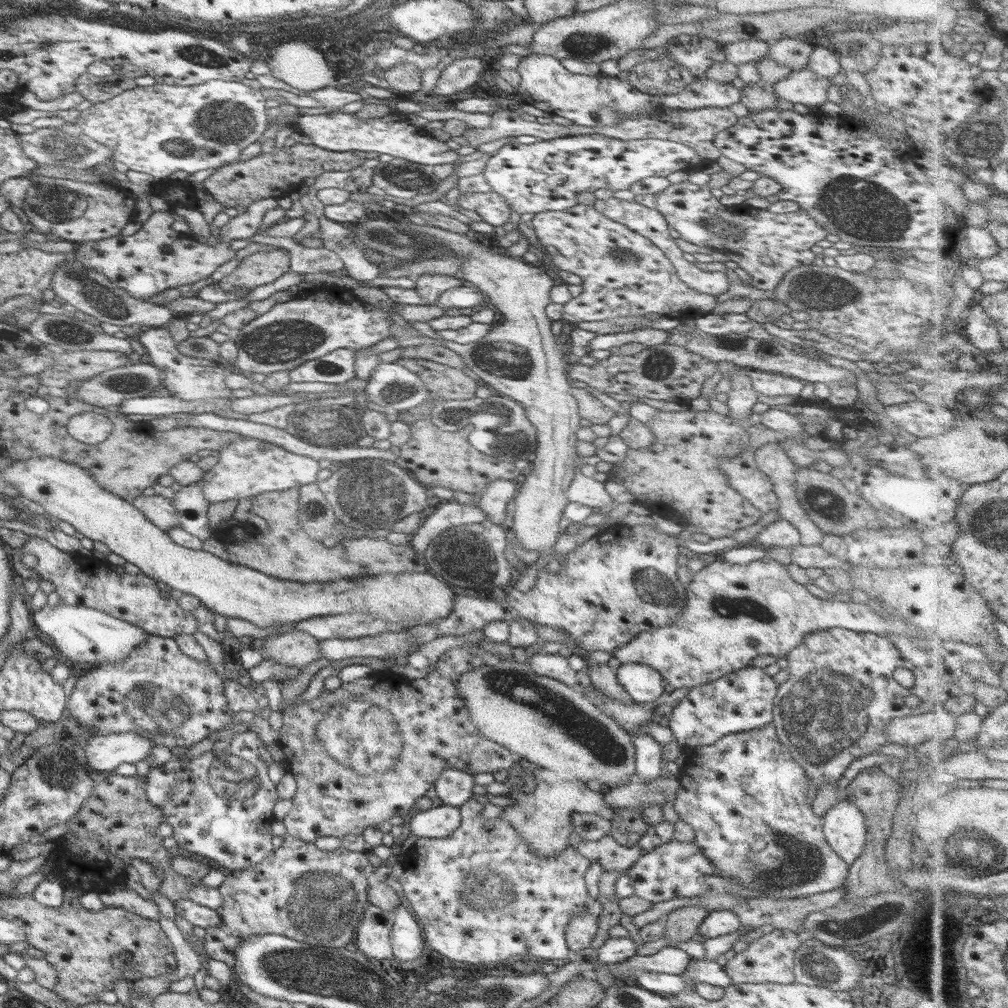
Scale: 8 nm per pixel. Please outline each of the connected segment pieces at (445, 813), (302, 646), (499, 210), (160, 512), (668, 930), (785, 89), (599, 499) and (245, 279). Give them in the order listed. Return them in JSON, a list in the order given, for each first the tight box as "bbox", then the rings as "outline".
[{"bbox":[410,805,460,838],"outline":[[[441,805],[417,811],[410,818],[410,834],[419,838],[443,838],[460,825],[460,808]]]},{"bbox":[260,631,319,668],"outline":[[[290,631],[281,635],[263,637],[260,652],[263,661],[271,659],[277,664],[300,668],[317,660],[319,656],[319,641],[303,631]]]},{"bbox":[457,190,511,227],"outline":[[[491,190],[486,193],[460,194],[457,204],[465,210],[473,210],[481,217],[481,221],[487,222],[493,227],[505,224],[511,214],[505,199]]]},{"bbox":[131,495,179,533],"outline":[[[139,495],[131,499],[131,504],[146,518],[146,520],[167,533],[173,528],[179,528],[177,510],[171,506],[169,499],[161,495]]]},{"bbox":[663,907,708,946],"outline":[[[685,907],[671,911],[664,921],[663,938],[669,940],[666,946],[673,946],[677,941],[691,940],[698,932],[698,926],[703,922],[708,911],[701,907]]]},{"bbox":[771,69,829,108],"outline":[[[800,69],[791,71],[786,78],[778,80],[771,87],[773,87],[777,100],[783,98],[792,104],[797,102],[797,104],[811,108],[819,107],[827,101],[825,90],[829,85],[827,77],[819,77],[808,69]]]},{"bbox":[565,472,615,508],"outline":[[[576,472],[567,490],[565,490],[567,502],[577,503],[589,508],[603,508],[613,506],[615,502],[609,497],[602,482],[591,477],[585,477],[580,472]]]},{"bbox":[217,249,288,292],"outline":[[[284,249],[255,252],[239,261],[233,272],[217,284],[224,292],[235,289],[250,291],[283,276],[288,272],[288,265],[288,253]]]}]

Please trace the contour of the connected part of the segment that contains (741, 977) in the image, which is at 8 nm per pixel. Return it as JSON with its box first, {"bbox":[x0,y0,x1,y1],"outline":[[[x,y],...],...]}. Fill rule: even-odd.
{"bbox":[722,930,804,985],"outline":[[[775,930],[762,935],[757,939],[749,941],[749,945],[739,953],[726,960],[722,966],[723,972],[729,976],[731,985],[747,984],[747,983],[775,983],[775,984],[791,984],[795,982],[793,979],[793,961],[795,961],[795,950],[804,939],[789,930]]]}

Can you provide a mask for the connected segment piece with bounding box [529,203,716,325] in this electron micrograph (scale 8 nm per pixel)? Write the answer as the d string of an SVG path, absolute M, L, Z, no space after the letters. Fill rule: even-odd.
M575 203L563 211L545 211L534 214L529 224L533 226L539 244L545 249L550 263L558 270L565 271L581 279L583 291L576 298L563 304L562 322L599 322L624 320L625 317L644 317L645 314L658 314L659 317L678 319L679 322L694 321L704 316L716 305L716 296L695 292L688 288L675 275L673 266L647 238L615 224L591 206Z

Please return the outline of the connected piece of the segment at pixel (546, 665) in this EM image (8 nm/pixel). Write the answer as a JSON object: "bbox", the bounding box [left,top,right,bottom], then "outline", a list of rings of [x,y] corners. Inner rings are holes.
{"bbox":[527,649,576,687],"outline":[[[535,649],[527,660],[531,671],[539,676],[548,676],[570,687],[576,687],[576,672],[569,667],[567,659],[557,653],[547,654]]]}

